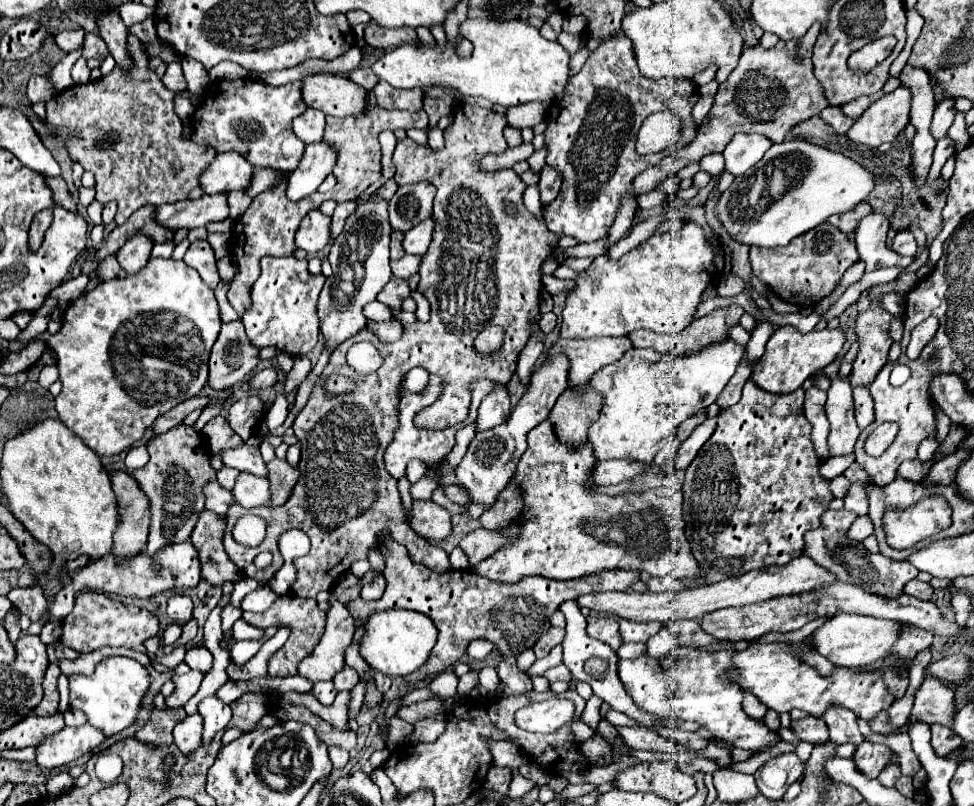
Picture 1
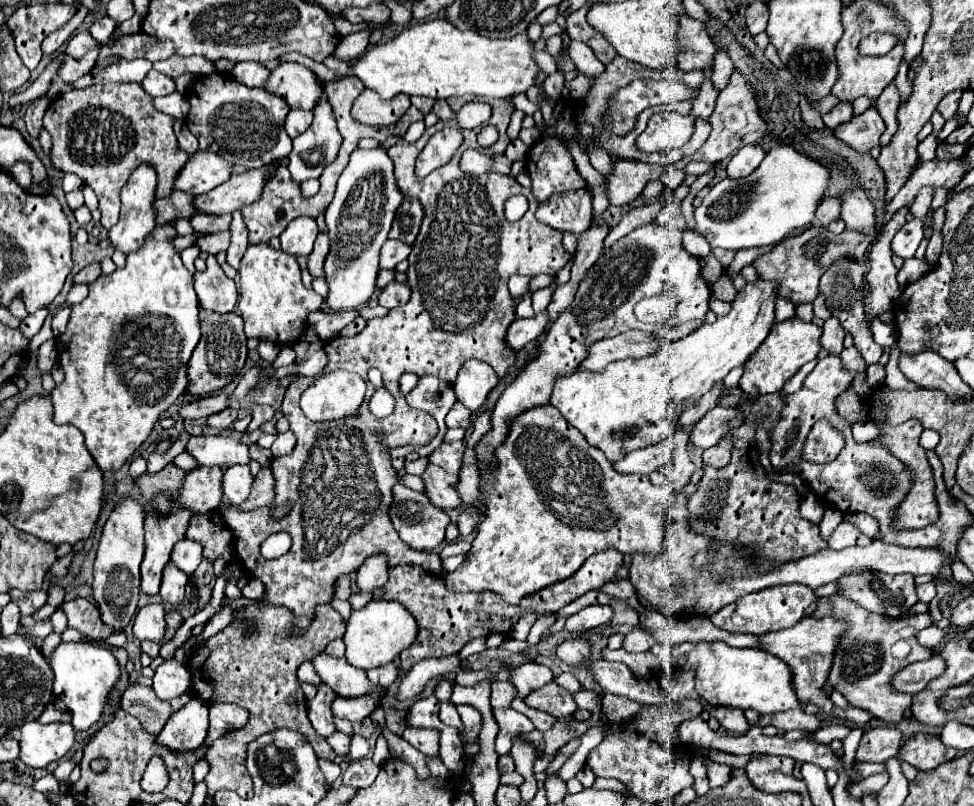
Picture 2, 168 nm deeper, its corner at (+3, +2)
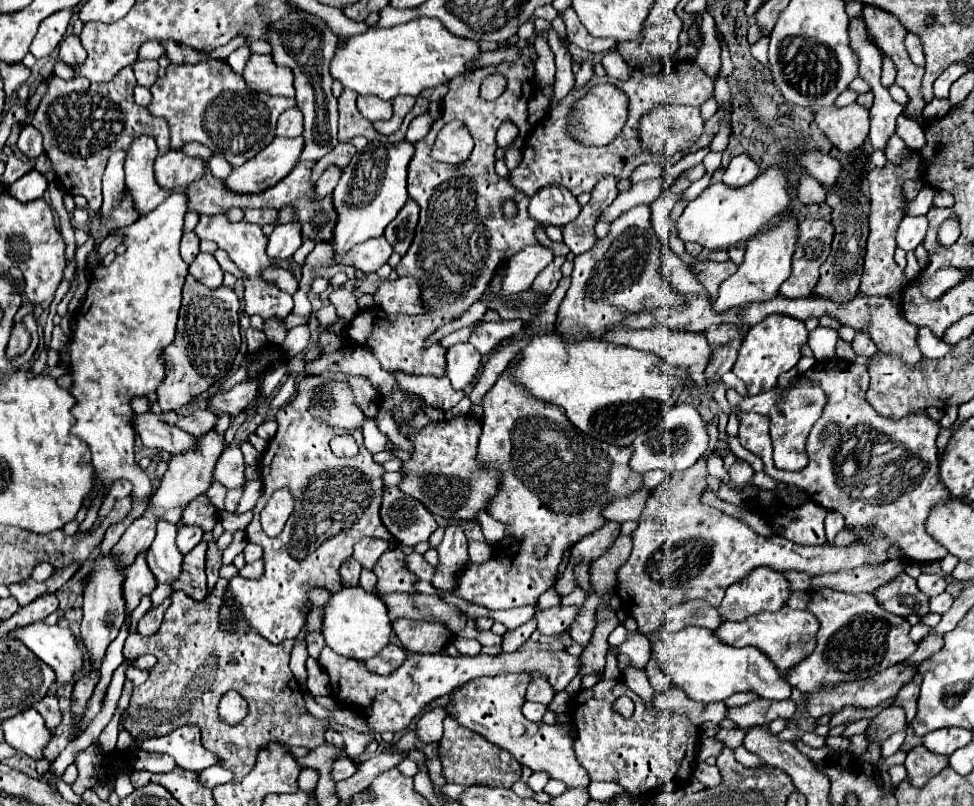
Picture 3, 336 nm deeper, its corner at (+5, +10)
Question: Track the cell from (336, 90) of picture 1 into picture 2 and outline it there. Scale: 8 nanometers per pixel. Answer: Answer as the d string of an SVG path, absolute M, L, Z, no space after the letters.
M283 62L279 68L275 68L265 88L283 96L291 108L303 110L313 110L323 96L323 82L317 78L317 74L297 62Z

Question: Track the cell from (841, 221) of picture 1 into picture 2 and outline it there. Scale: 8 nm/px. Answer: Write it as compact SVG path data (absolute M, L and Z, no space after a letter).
M825 198L815 216L821 222L821 226L829 226L829 222L833 222L841 216L841 200L839 198Z

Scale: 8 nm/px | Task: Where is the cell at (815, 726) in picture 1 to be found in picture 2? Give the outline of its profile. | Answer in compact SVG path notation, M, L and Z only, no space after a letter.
M795 708L795 710L785 710L779 714L761 714L759 726L765 726L765 724L773 724L781 732L787 732L787 730L815 732L815 730L819 730L821 720L817 716L805 714L801 708Z

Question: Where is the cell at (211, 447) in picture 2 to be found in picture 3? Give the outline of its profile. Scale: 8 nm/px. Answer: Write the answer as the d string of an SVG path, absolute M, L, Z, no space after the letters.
M153 412L135 414L133 430L137 430L137 436L141 438L141 442L147 448L153 448L159 452L183 454L197 444L197 440L193 436L179 430L177 426L169 426L169 424L161 422Z

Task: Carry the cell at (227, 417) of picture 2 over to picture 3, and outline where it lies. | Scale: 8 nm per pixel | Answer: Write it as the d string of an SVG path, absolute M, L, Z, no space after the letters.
M195 410L193 414L183 416L181 420L175 422L177 428L185 430L187 434L191 434L195 438L199 438L201 434L213 430L215 424L217 424L217 416L211 410Z

